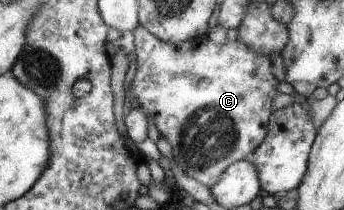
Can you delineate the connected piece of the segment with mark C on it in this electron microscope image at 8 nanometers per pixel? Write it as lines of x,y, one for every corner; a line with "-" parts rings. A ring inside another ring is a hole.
141,24
132,33
137,55
137,68
132,82
134,95
145,113
154,119
160,135
170,143
173,157
184,172
199,183
213,187
225,173
226,167
253,154
265,139
270,115
273,114
272,101
278,92
277,83
286,79
286,64
282,54
262,56
238,39
226,39
223,44
216,44
208,36
170,44
160,40

